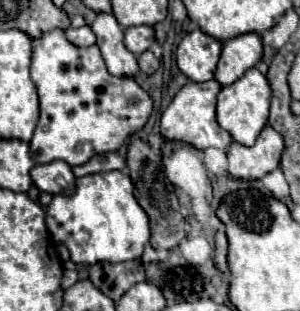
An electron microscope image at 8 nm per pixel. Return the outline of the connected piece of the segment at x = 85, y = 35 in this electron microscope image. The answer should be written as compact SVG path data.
M84 25L84 27L80 27L80 29L68 27L64 33L66 33L66 39L70 39L70 43L74 43L76 47L96 45L96 35L92 33L92 29L90 29L88 25Z

